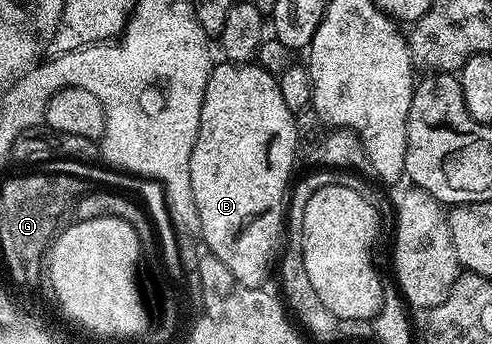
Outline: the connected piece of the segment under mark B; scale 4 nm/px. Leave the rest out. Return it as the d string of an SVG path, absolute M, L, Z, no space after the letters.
M256 62L223 63L217 63L213 67L206 82L198 138L190 154L190 186L194 190L194 206L198 206L199 235L204 236L204 244L212 251L211 255L220 260L222 266L226 266L226 270L230 270L230 274L234 274L234 278L242 286L264 288L268 275L271 272L273 275L274 265L282 248L285 221L256 219L267 212L285 211L286 197L293 179L292 167L296 160L298 164L296 118L286 106L280 81L273 73L267 72Z

